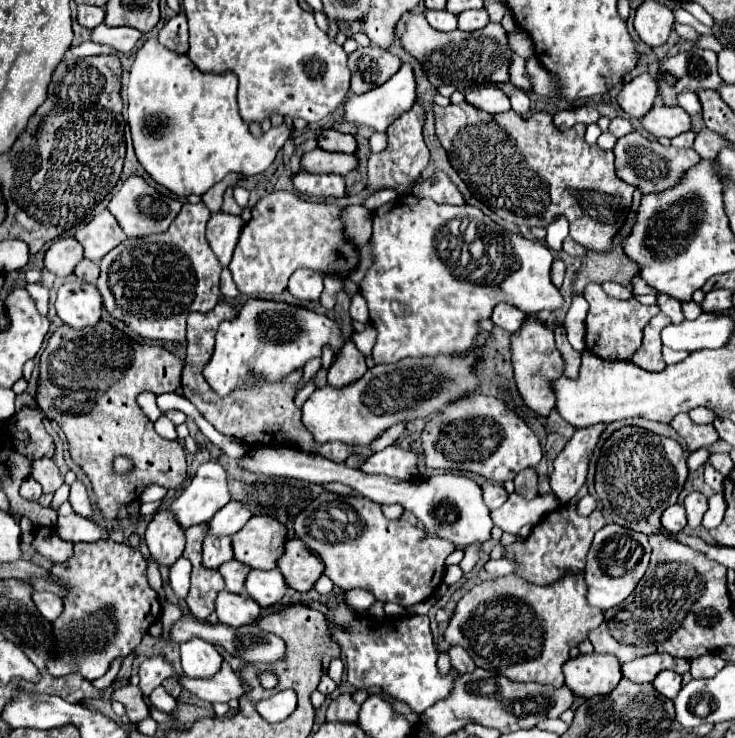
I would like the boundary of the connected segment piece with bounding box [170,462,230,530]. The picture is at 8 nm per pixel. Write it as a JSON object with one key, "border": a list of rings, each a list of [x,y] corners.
{"border":[[[204,462],[198,466],[198,474],[190,486],[172,502],[170,510],[176,514],[180,526],[186,530],[194,524],[210,522],[216,510],[230,502],[226,484],[226,470],[216,462]]]}

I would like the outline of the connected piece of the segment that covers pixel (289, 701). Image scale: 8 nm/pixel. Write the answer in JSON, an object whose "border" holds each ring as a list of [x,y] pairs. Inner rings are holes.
{"border":[[[282,690],[270,696],[268,700],[256,702],[256,710],[266,722],[282,722],[294,712],[294,708],[296,708],[294,690]]]}

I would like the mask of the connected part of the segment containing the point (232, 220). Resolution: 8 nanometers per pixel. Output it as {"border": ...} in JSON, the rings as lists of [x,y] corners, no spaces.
{"border":[[[212,214],[212,218],[208,220],[206,226],[206,240],[210,244],[210,248],[214,250],[218,262],[222,268],[228,268],[234,246],[238,242],[238,234],[242,230],[244,222],[240,220],[240,216],[230,216],[230,214]]]}

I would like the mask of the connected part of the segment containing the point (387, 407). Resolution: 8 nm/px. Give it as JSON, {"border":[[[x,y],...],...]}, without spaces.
{"border":[[[478,350],[464,354],[438,354],[422,358],[402,358],[394,364],[376,364],[358,382],[334,388],[330,384],[318,388],[302,406],[302,422],[314,434],[316,442],[344,442],[368,446],[382,430],[398,422],[414,422],[428,418],[448,402],[456,402],[472,394],[480,386],[474,374]]]}

